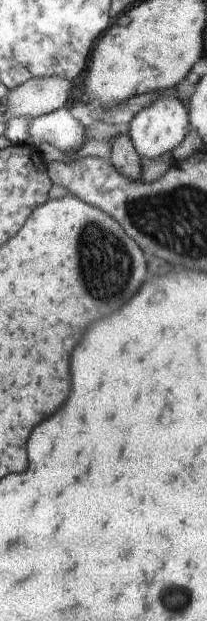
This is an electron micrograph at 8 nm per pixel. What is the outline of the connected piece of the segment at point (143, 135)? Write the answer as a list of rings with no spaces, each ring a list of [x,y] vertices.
[[[170,92],[160,94],[146,107],[138,110],[128,122],[126,135],[135,146],[136,153],[146,159],[154,159],[172,147],[178,145],[189,131],[187,109],[184,104]]]

